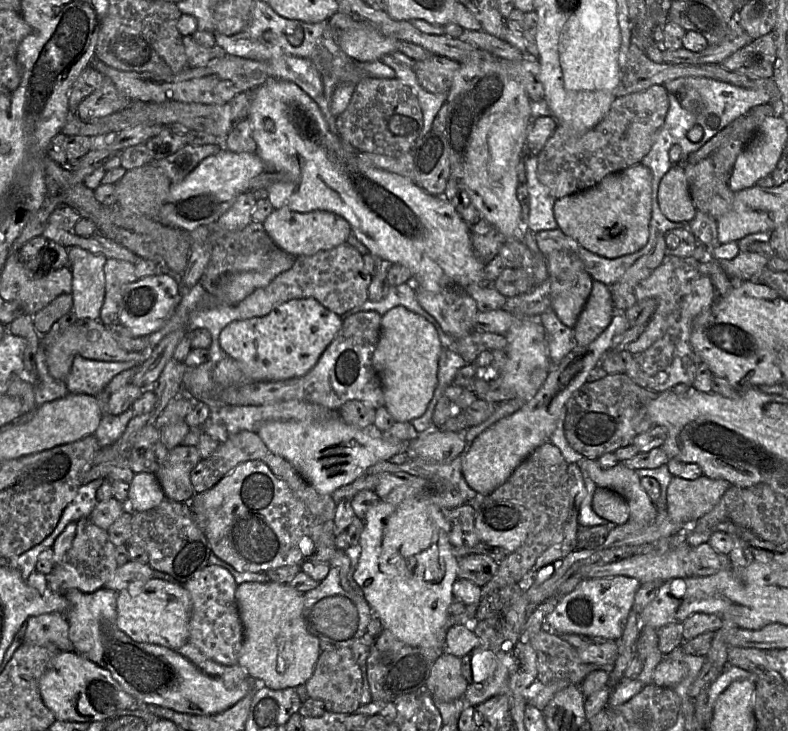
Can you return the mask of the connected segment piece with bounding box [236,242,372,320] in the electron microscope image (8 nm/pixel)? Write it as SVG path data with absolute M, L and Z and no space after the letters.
M347 242L312 256L299 256L289 270L279 274L267 286L256 289L236 305L238 320L262 317L287 301L304 298L314 298L340 316L368 300L371 279L364 267L363 256Z

